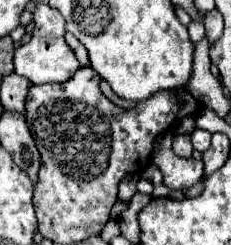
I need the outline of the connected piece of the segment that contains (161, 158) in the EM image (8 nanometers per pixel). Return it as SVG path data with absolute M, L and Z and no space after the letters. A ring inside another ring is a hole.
M157 143L153 149L153 161L163 173L165 185L169 185L173 191L191 187L203 177L203 161L177 157L169 143Z

